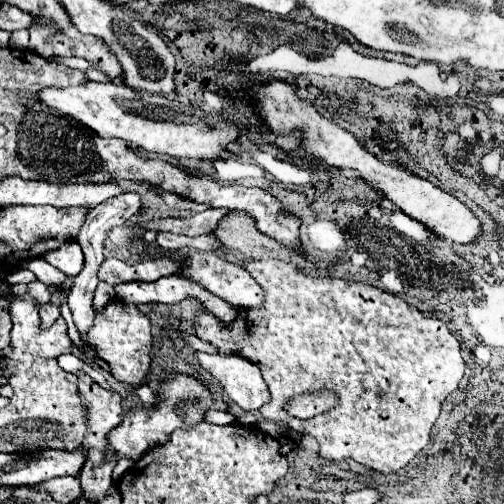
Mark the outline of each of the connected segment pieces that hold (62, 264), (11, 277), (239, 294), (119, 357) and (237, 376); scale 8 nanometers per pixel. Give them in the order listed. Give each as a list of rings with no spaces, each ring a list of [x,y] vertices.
[[[74,242],[64,244],[62,248],[58,248],[58,252],[50,252],[50,256],[46,256],[44,260],[70,276],[78,276],[84,268],[84,252]]]
[[[18,268],[18,270],[10,272],[10,274],[6,274],[6,280],[10,284],[30,284],[30,282],[36,280],[36,276],[30,270],[26,270],[26,268]]]
[[[190,252],[186,258],[186,266],[178,274],[196,282],[204,290],[212,292],[214,296],[226,300],[236,308],[262,304],[262,288],[252,280],[252,276],[240,264],[234,264],[222,256],[216,256],[214,252]]]
[[[116,300],[108,304],[104,312],[96,312],[94,326],[88,332],[88,340],[92,346],[98,348],[98,356],[110,364],[110,372],[114,374],[116,380],[138,386],[150,372],[150,350],[152,350],[150,320],[138,310],[136,304],[124,304]]]
[[[194,352],[196,362],[226,390],[226,394],[246,412],[256,412],[270,402],[270,392],[258,368],[236,356],[212,356]]]

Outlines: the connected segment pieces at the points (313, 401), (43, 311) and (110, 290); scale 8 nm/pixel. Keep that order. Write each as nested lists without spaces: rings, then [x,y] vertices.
[[[316,390],[316,392],[306,392],[300,396],[294,396],[286,402],[284,410],[290,416],[298,416],[302,420],[314,418],[318,414],[326,414],[332,408],[338,406],[338,394],[330,390]]]
[[[52,303],[42,304],[39,309],[41,329],[49,328],[61,315],[59,307]]]
[[[99,282],[96,287],[93,305],[94,308],[103,311],[108,303],[115,298],[114,287],[105,282]]]

